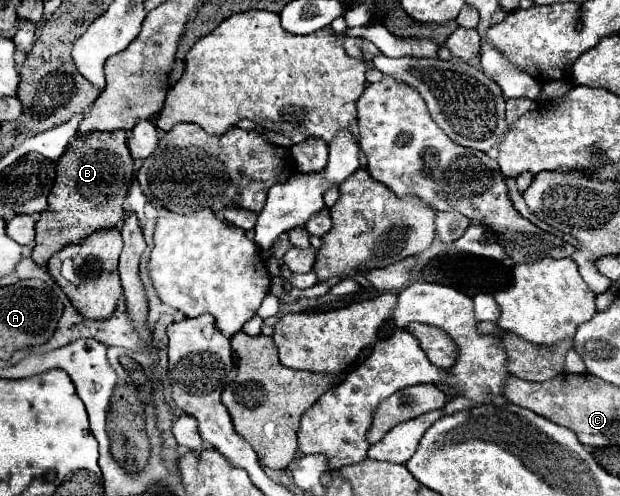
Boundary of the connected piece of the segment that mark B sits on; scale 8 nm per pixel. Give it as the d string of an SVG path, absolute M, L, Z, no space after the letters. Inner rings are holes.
M125 130L91 132L87 136L77 136L67 146L55 166L57 178L47 196L49 206L35 224L37 238L31 254L35 264L47 266L47 260L67 244L81 244L93 232L115 228L117 222L125 218L123 200L135 174L125 140Z

